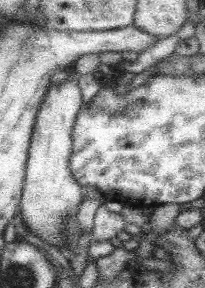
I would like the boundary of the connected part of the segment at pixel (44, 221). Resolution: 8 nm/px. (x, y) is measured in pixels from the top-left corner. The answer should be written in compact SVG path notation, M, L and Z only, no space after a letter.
M72 75L60 83L51 85L44 95L42 104L38 107L30 144L25 161L25 176L23 177L17 215L22 219L22 225L36 235L42 243L48 243L56 251L64 254L66 236L62 229L64 217L78 207L83 201L81 185L74 180L68 168L68 157L72 148L72 129L74 119L82 106L80 90L76 77Z

